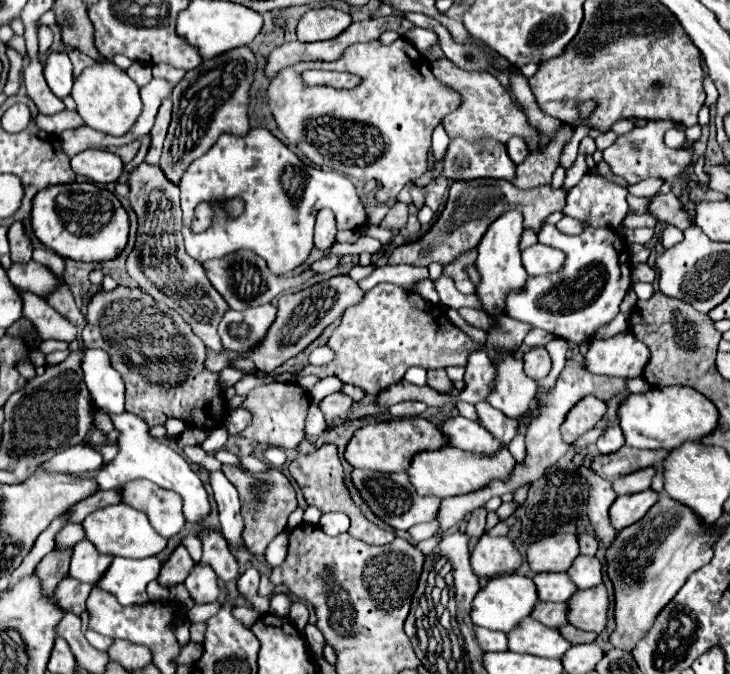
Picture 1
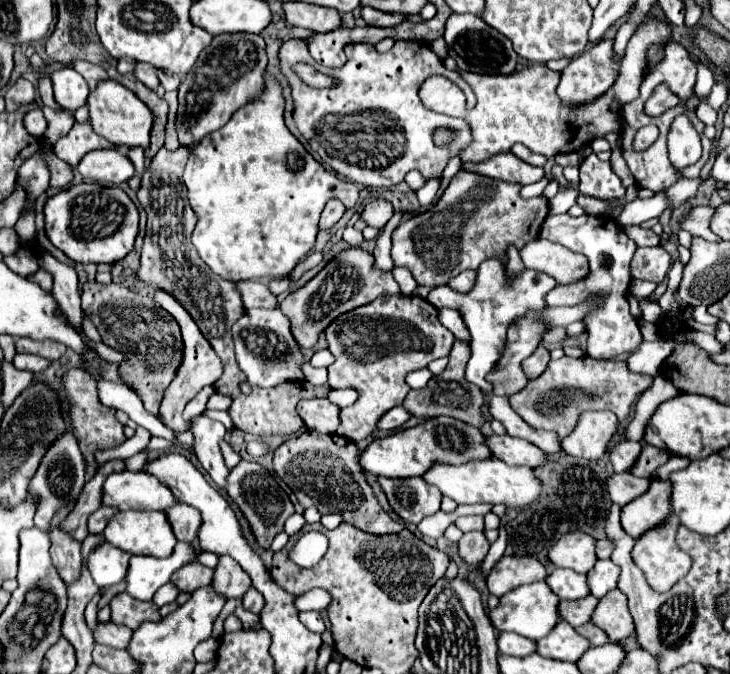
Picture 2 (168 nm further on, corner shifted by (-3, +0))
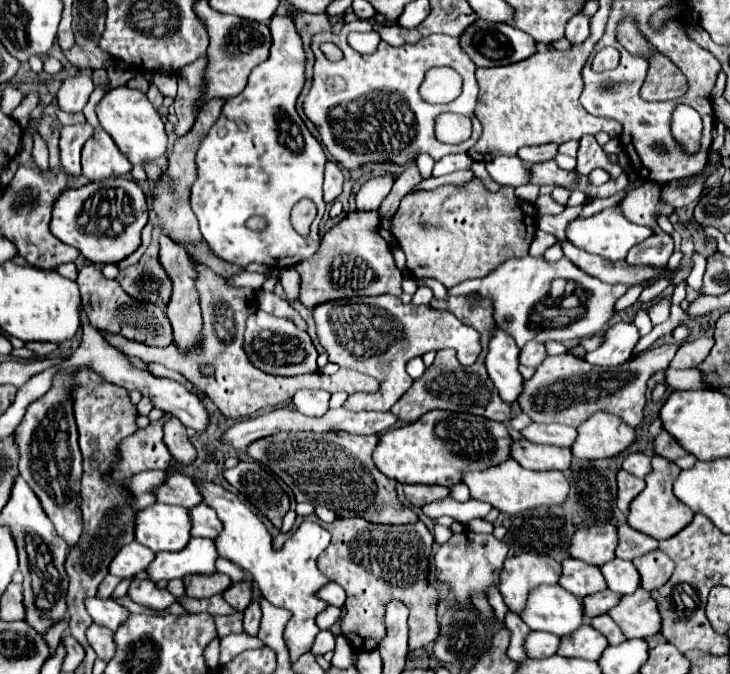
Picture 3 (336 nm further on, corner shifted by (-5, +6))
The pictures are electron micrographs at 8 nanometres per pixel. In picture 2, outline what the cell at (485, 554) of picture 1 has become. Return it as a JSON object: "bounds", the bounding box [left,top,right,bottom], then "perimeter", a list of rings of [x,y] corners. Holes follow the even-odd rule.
{"bounds":[487,556,547,598],"perimeter":[[[503,556],[487,578],[487,588],[493,596],[501,598],[511,588],[547,580],[547,568],[533,556]]]}

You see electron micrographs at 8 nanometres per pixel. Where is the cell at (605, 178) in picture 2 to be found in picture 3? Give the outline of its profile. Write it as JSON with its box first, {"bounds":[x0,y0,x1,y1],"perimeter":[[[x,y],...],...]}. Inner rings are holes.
{"bounds":[577,136,623,180],"perimeter":[[[587,136],[587,138],[581,138],[579,142],[579,154],[577,154],[577,172],[579,174],[589,174],[593,172],[595,168],[603,168],[611,174],[611,180],[615,180],[623,170],[611,162],[611,158],[603,152],[603,148],[597,144],[597,140],[593,136]]]}

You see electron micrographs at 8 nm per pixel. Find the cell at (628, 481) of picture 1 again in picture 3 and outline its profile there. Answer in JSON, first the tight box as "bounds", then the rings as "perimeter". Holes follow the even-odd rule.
{"bounds":[617,470,645,514],"perimeter":[[[625,470],[617,472],[617,484],[619,484],[619,492],[617,492],[617,506],[623,514],[627,514],[631,500],[645,488],[645,480],[637,478],[633,474],[627,474]]]}

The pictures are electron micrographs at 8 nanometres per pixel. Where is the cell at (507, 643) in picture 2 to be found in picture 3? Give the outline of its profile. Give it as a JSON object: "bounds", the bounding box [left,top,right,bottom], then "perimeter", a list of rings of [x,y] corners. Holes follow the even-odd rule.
{"bounds":[525,632,559,658],"perimeter":[[[529,632],[525,636],[525,652],[529,658],[547,658],[557,652],[559,638],[547,632]]]}

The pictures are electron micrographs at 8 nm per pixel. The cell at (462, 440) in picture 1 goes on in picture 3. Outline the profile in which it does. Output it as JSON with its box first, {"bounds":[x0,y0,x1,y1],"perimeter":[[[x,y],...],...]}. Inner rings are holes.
{"bounds":[511,438,571,470],"perimeter":[[[525,438],[511,442],[511,458],[529,470],[565,470],[571,464],[571,450],[551,444],[535,444]]]}

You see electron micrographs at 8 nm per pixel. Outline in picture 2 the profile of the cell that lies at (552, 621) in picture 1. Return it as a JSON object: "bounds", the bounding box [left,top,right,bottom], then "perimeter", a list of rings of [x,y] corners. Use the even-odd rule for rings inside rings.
{"bounds":[559,594,597,628],"perimeter":[[[593,594],[581,600],[561,600],[559,604],[559,614],[563,620],[567,620],[571,626],[579,628],[581,624],[587,624],[597,608],[597,600]]]}

